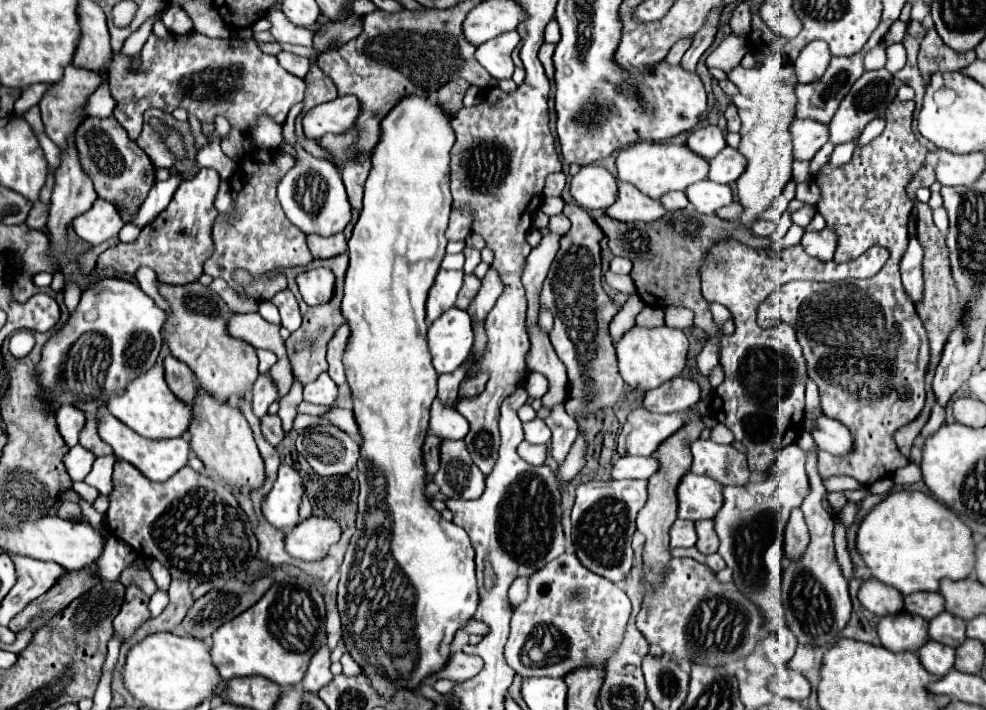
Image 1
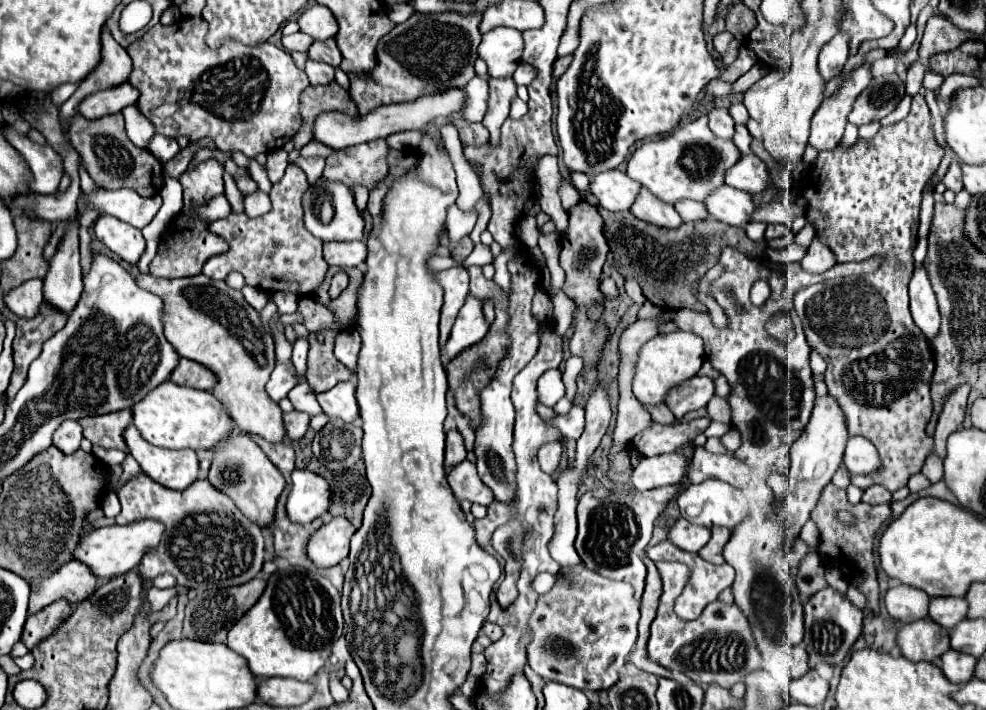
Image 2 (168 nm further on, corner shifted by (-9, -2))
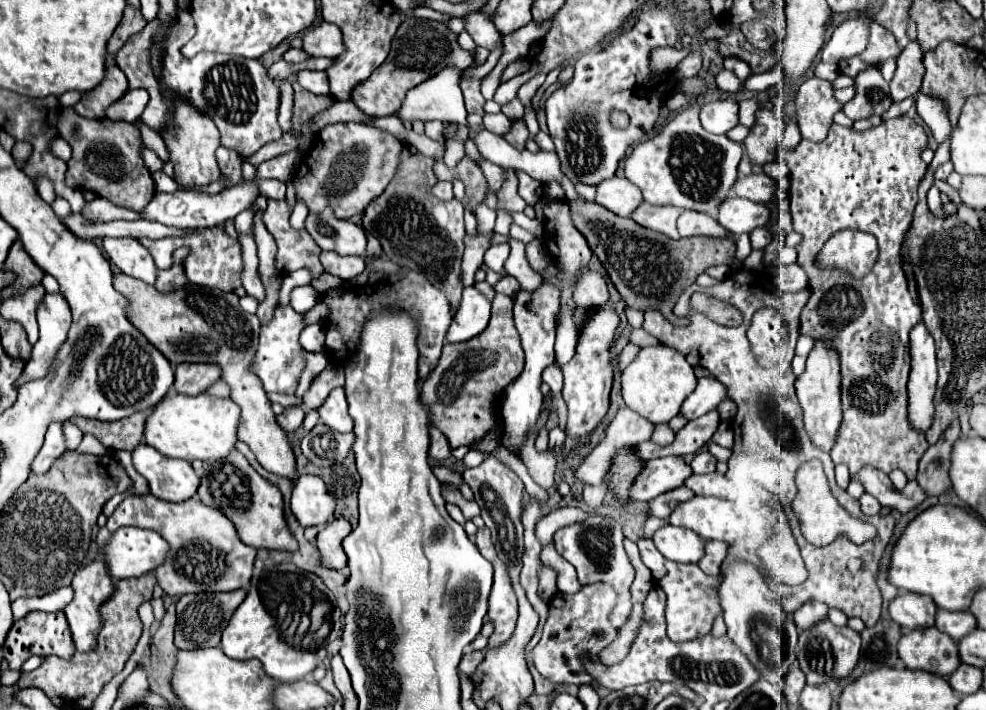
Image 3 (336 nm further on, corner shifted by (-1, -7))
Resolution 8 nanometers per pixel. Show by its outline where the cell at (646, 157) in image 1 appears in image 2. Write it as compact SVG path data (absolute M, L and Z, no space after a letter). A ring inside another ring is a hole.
M699 116L693 122L677 128L671 136L651 140L641 144L627 164L627 176L641 182L651 190L659 200L667 204L675 204L677 200L705 200L707 192L719 188L723 184L723 172L727 166L739 160L741 152L729 140L719 140L707 126L707 116ZM729 162L729 164L727 164Z

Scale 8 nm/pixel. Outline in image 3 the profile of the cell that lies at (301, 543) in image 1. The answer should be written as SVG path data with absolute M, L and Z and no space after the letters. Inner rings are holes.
M333 519L317 535L317 549L325 567L343 569L347 565L347 555L341 547L343 539L351 533L351 523L347 519Z

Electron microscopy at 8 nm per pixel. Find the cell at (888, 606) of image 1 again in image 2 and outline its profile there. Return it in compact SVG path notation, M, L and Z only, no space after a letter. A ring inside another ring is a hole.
M893 586L885 594L885 608L891 618L899 622L915 622L927 616L927 600L925 592L919 592L911 586Z

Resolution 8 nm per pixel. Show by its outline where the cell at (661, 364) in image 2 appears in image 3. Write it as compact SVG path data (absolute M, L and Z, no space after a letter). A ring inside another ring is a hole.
M667 345L641 349L637 359L623 371L621 379L625 405L655 425L669 423L681 411L683 401L697 385L693 367L681 353L675 353L675 349Z

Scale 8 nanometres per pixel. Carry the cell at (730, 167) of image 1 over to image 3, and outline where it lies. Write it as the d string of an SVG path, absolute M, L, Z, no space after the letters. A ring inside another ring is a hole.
M751 173L747 177L737 179L737 183L733 185L735 195L757 203L769 203L777 189L777 181L765 173Z

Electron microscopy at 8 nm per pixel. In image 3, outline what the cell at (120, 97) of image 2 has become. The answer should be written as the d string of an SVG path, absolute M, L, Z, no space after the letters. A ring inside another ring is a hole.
M145 89L127 91L115 105L111 105L111 109L107 109L107 119L135 123L139 121L147 103L149 103L149 93Z

